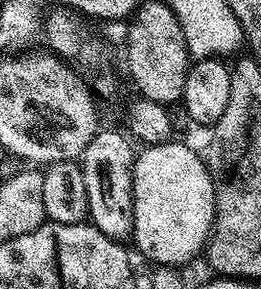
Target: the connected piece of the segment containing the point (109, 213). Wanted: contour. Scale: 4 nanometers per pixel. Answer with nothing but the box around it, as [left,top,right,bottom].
[79,128,134,240]

